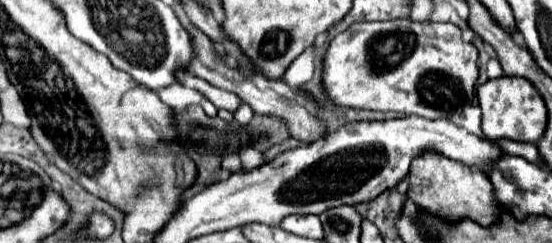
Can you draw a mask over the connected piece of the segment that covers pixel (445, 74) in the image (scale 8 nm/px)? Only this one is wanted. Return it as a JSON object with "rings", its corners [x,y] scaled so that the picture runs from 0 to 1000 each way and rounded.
{"rings":[[[745,78],[636,103],[600,169],[589,218],[585,350],[603,424],[618,440],[719,457],[770,490],[810,490],[835,473],[839,440],[857,416],[861,342],[868,317],[868,210],[857,177],[839,169],[835,144],[835,119],[821,95],[752,95]]]}

